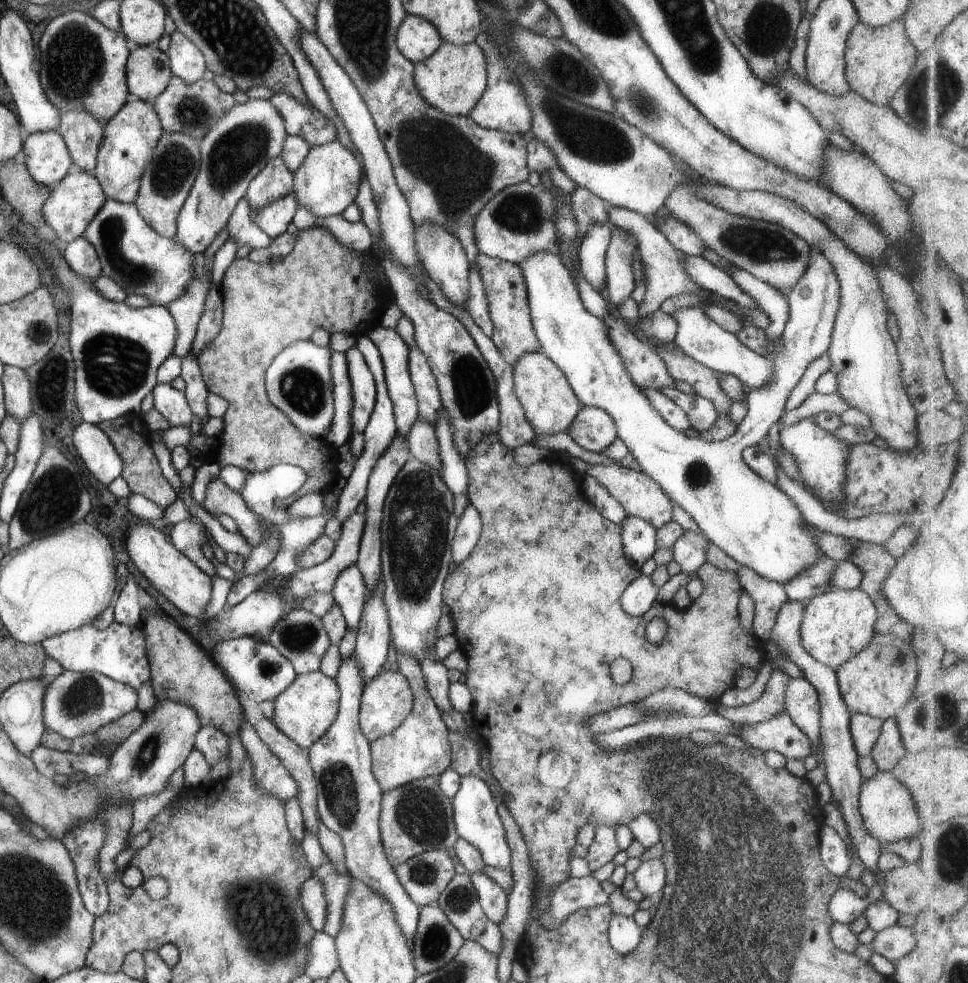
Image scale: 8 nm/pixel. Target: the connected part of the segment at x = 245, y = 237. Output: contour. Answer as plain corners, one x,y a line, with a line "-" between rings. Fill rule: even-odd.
243,196
234,207
228,219
228,237
234,239
239,245
247,246
250,250
265,248
270,239
252,224
250,220
250,207
248,199

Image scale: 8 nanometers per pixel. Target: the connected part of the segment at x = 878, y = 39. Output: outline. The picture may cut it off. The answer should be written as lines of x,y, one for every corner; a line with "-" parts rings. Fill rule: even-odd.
898,17
879,27
871,27
858,21
847,36
844,58
844,76
850,91
871,103
888,105
895,92
910,76
910,71
916,64
917,52
906,36
904,19

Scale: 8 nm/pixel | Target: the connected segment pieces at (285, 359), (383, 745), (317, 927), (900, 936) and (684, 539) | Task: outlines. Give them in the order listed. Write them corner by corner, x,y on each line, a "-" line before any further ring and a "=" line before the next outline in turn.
300,339
283,348
265,370
264,388
267,399
277,408
301,435
324,440
329,433
334,403
330,359
327,345
317,345
310,339
=
396,652
396,657
398,672
410,685
413,703
412,710
400,726
370,742
371,771
382,792
422,777
438,777
450,768
451,760
448,729
425,687
420,666
409,656
=
316,877
301,884
299,903
315,931
323,931
326,914
325,886
=
897,924
878,931
868,945
871,952
887,959
893,966
899,958
915,947
916,941
912,929
=
684,531
684,534
673,544
672,560
682,574
693,576
706,563
704,549
709,544
707,538
699,533

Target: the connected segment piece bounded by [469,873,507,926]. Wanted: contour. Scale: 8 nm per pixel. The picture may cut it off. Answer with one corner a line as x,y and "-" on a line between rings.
471,874
470,880
478,895
482,914
495,925
499,925
507,909
507,892
502,890
485,874

